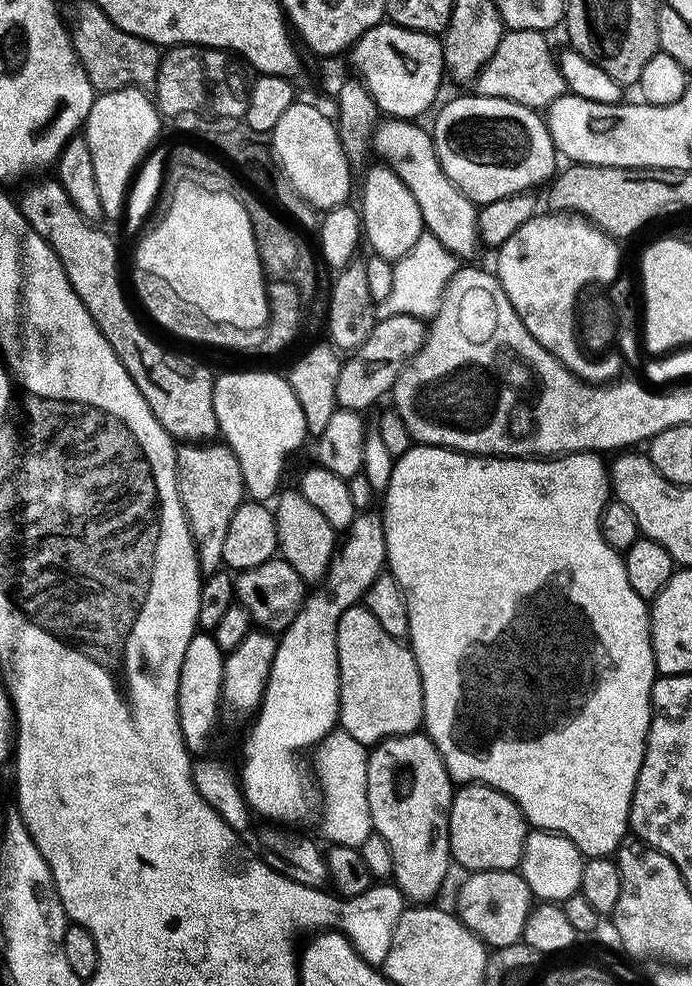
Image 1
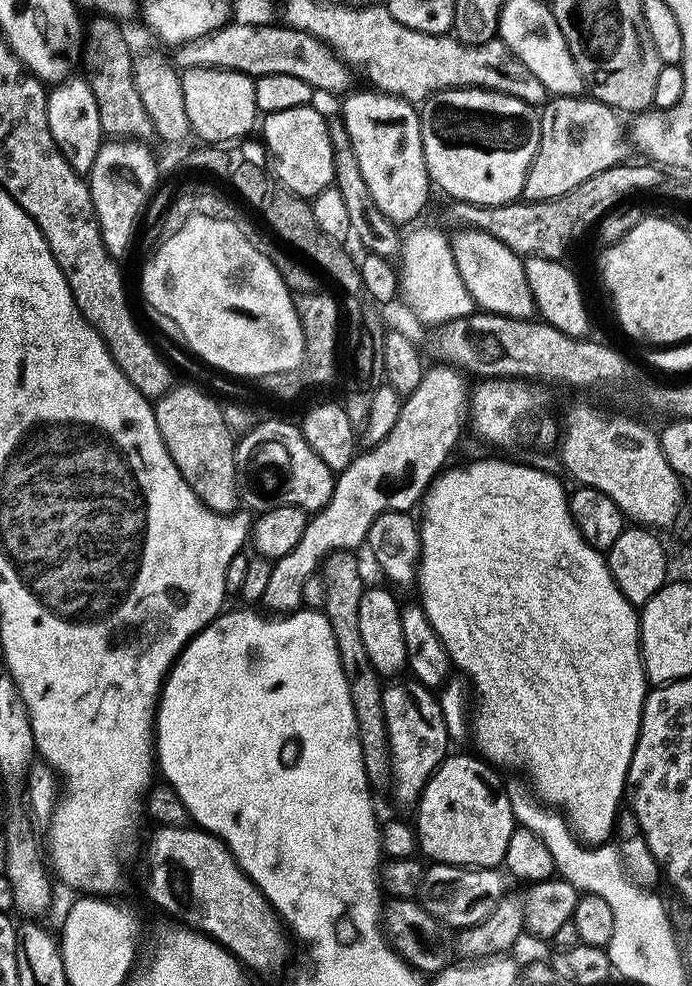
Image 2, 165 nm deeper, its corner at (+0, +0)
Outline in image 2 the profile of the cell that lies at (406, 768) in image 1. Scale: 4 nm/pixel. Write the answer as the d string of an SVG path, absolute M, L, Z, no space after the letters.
M392 682L385 687L384 690L384 709L386 710L386 726L388 727L388 737L390 738L390 750L392 751L392 783L394 785L394 796L397 796L404 804L415 805L417 801L423 796L428 783L432 776L440 769L442 762L447 760L450 755L450 737L448 735L448 727L446 726L446 718L444 717L444 711L440 705L437 693L433 689L428 688L424 684L417 684L415 682L409 682L409 684L394 684L398 682Z

